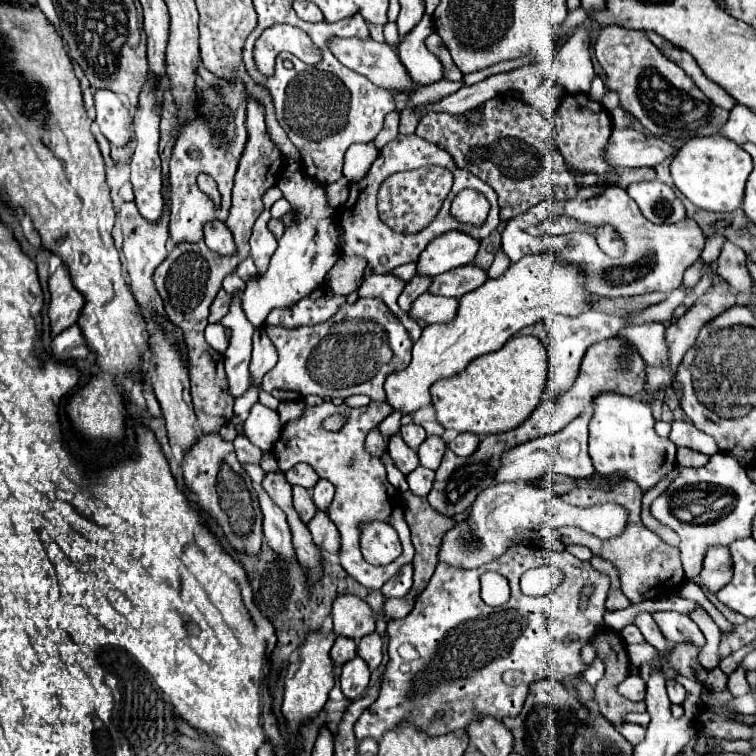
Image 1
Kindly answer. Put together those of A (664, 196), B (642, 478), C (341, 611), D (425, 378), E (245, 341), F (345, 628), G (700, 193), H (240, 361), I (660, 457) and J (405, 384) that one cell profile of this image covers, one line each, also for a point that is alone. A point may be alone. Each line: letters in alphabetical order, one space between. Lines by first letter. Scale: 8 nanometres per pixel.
A
B I
C F
D J
E H
G

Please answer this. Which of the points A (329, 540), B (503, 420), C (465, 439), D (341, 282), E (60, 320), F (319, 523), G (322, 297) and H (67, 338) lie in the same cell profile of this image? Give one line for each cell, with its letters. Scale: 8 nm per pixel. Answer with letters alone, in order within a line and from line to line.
A F
B
C
D
E
G
H

